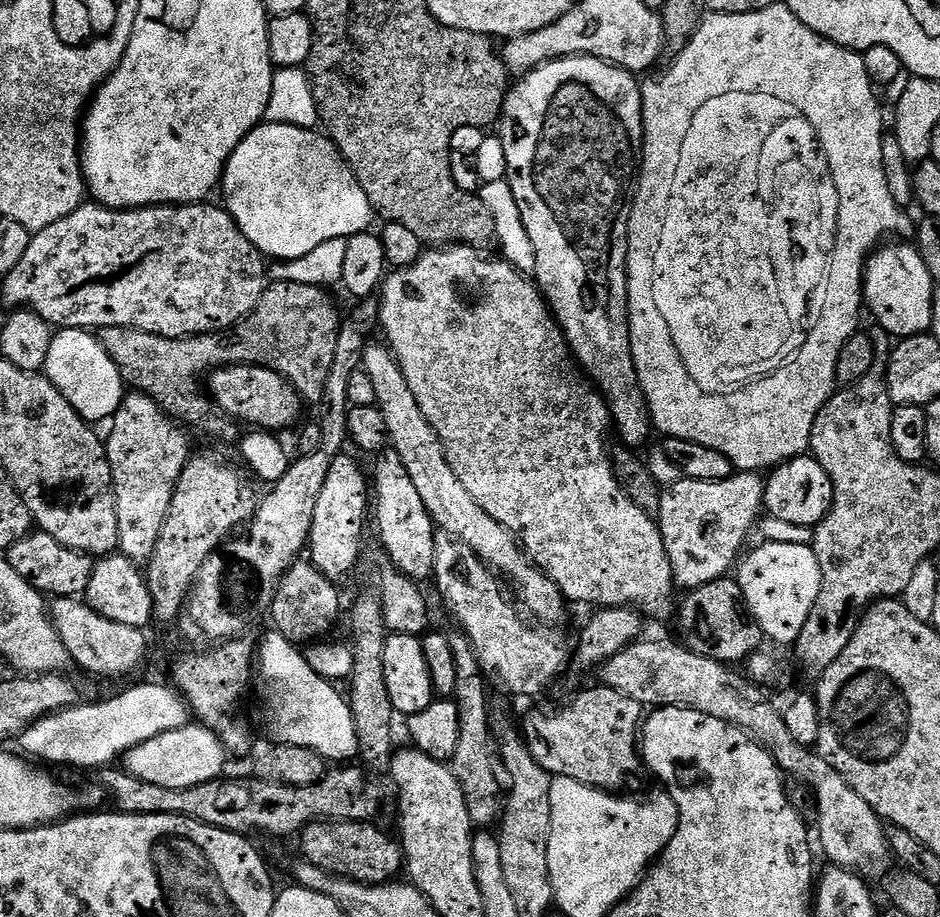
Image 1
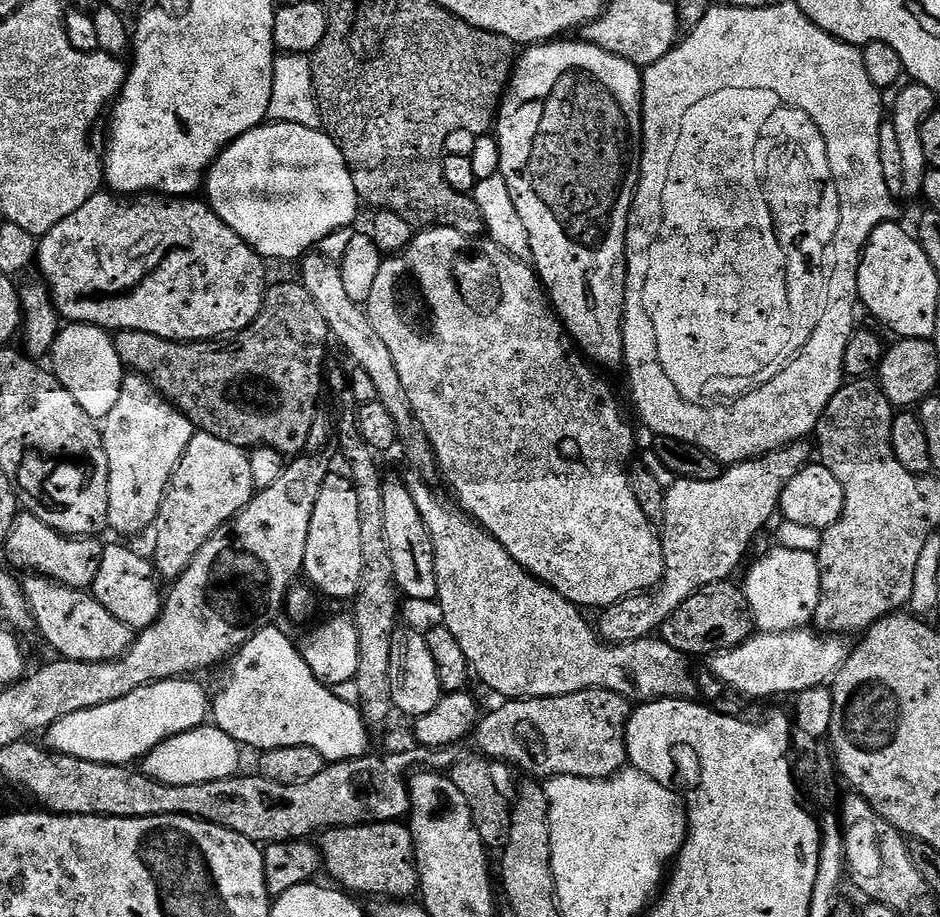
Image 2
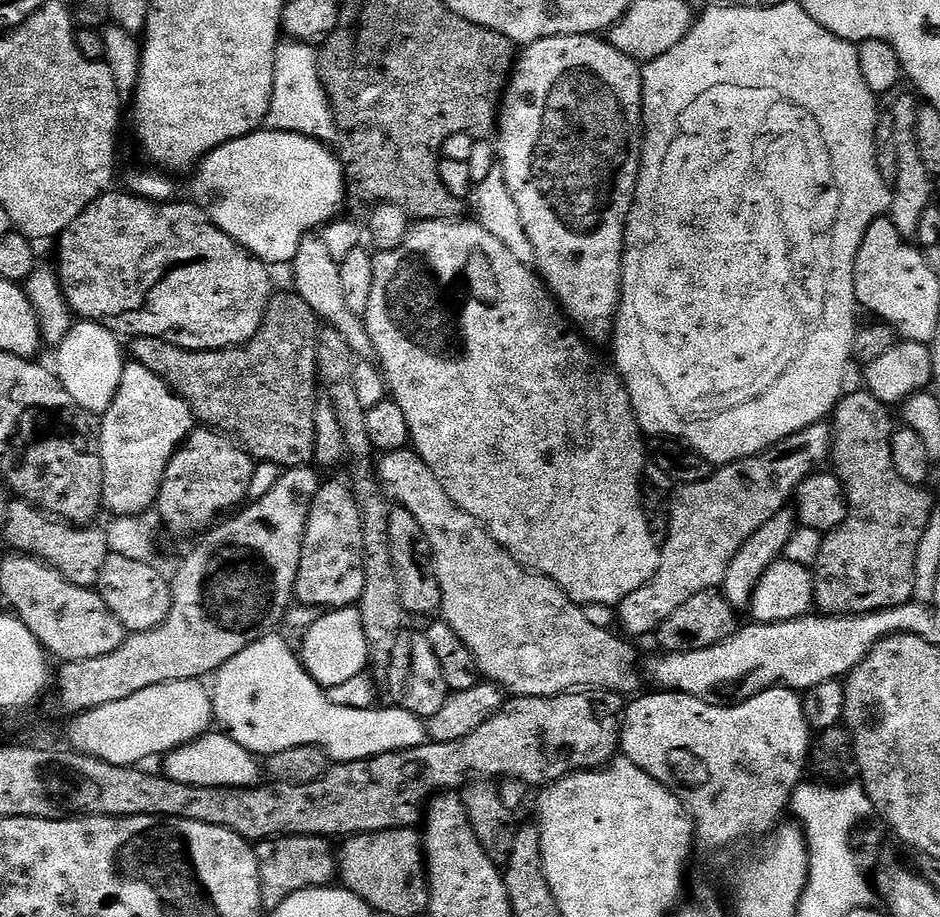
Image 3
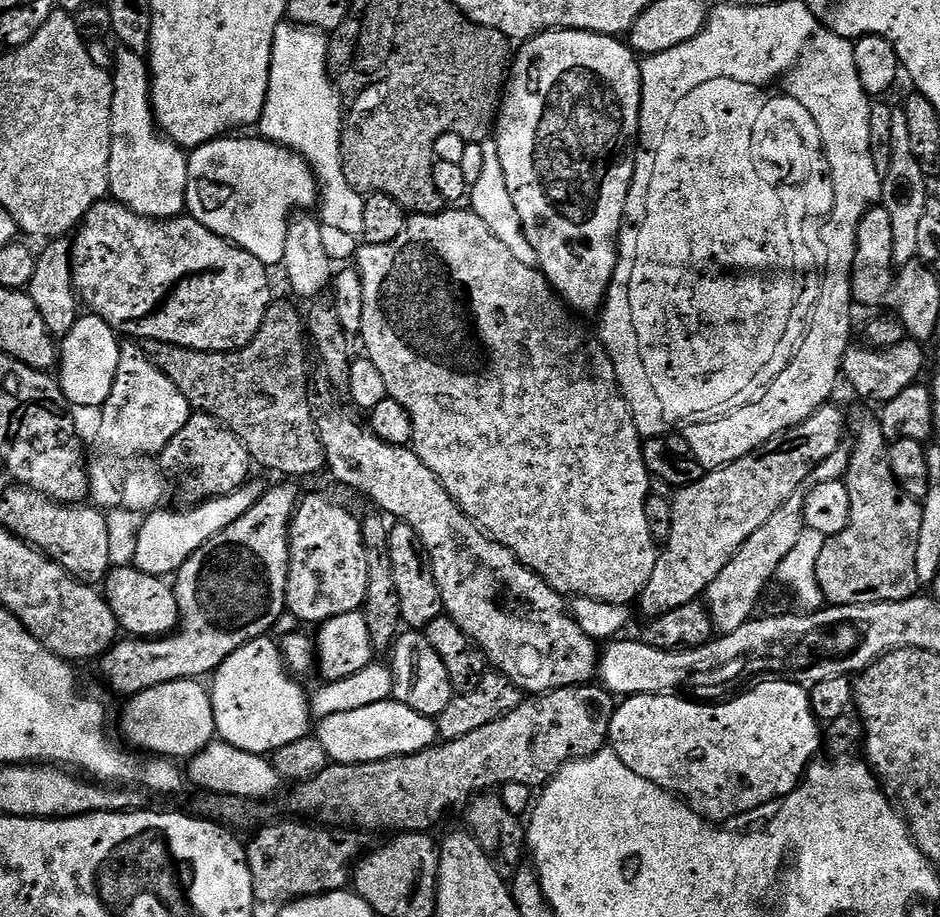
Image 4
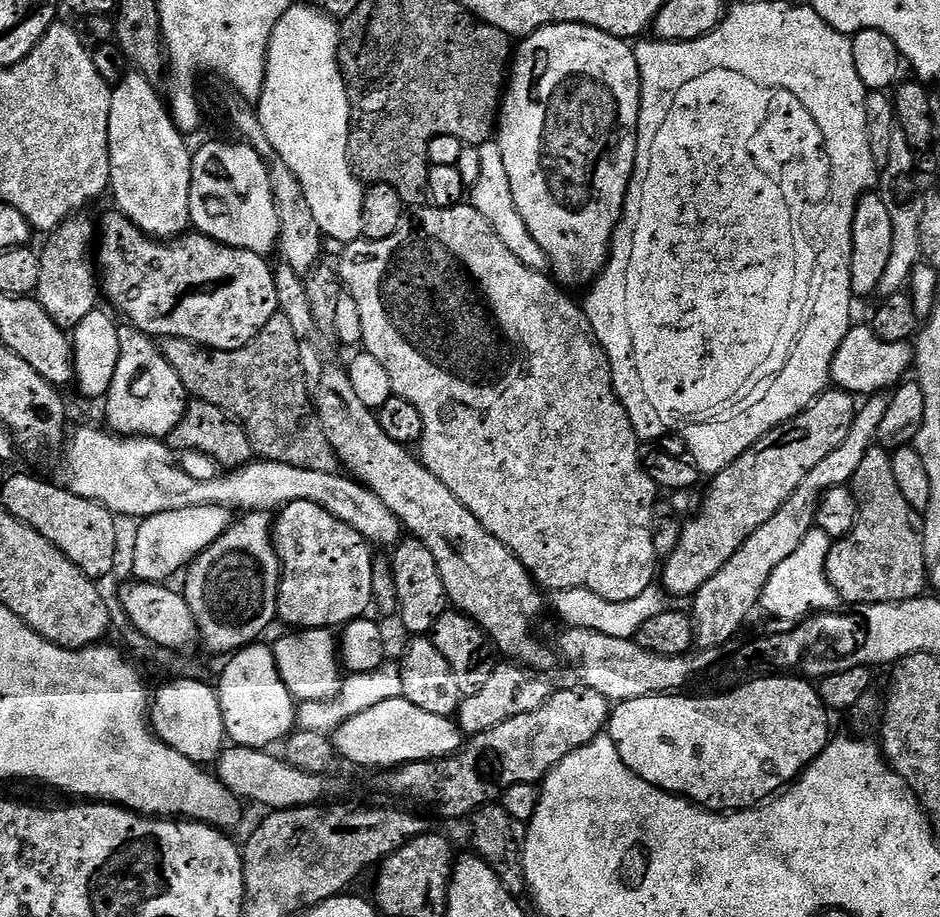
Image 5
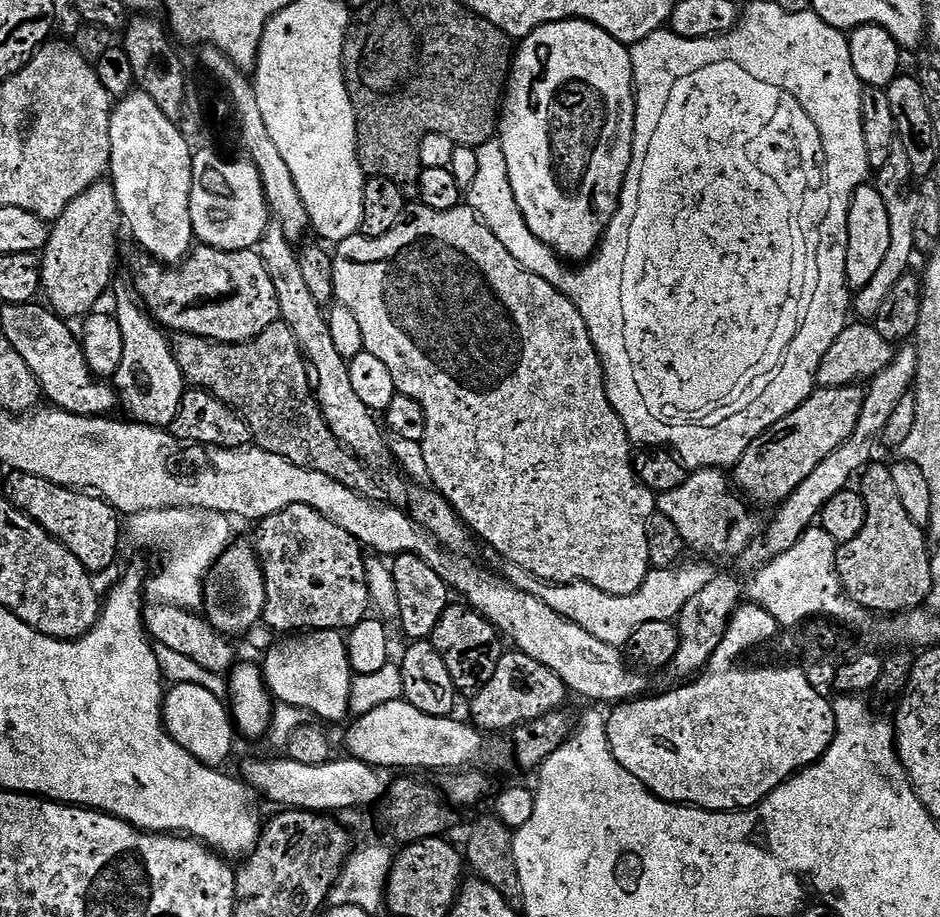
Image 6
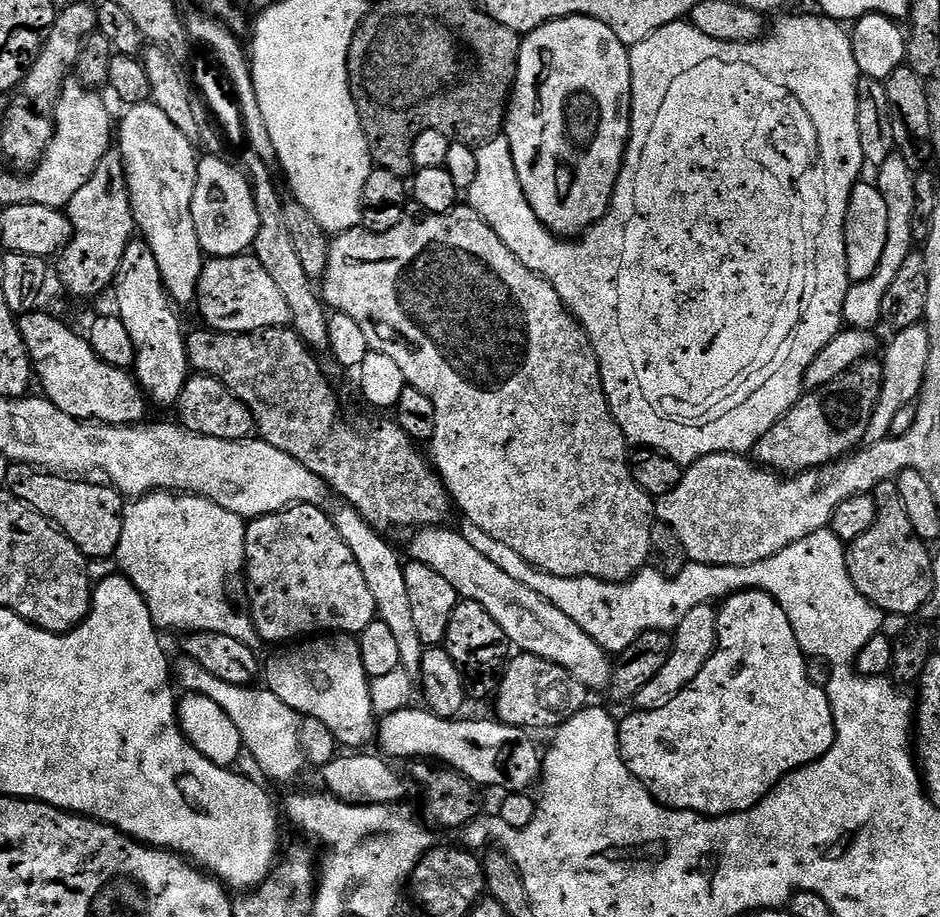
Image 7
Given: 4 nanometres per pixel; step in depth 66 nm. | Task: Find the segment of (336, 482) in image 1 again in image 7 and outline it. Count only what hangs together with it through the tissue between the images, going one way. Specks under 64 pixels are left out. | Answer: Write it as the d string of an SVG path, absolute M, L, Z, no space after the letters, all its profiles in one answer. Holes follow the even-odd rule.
M294 504L281 512L258 516L247 521L244 530L243 567L248 568L248 584L252 587L248 592L248 604L252 607L252 625L265 645L280 646L285 642L296 642L301 638L311 637L313 634L361 634L377 619L374 594L370 594L370 586L366 586L366 578L362 578L362 569L358 567L358 562L354 562L354 554L350 554L350 546L346 546L342 534L338 534L335 519L329 513L327 516L324 510L323 507L314 504Z

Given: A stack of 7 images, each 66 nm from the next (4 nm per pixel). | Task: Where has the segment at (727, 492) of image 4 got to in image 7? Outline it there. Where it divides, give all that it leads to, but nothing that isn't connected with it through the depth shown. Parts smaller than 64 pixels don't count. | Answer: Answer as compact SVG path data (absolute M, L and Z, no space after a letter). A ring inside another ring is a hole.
M869 358L855 364L840 379L830 382L825 388L805 391L800 401L789 410L762 438L754 449L755 463L777 474L799 474L823 469L864 444L864 435L870 426L870 418L876 409L878 394L884 377L884 365L879 359Z

